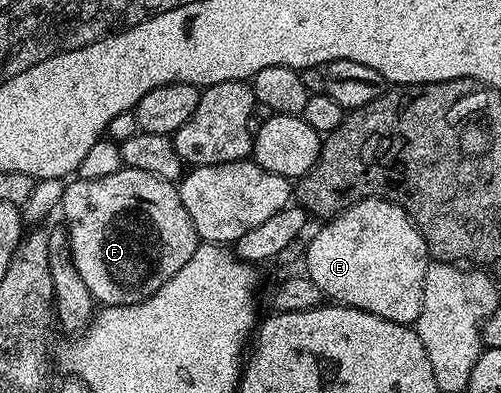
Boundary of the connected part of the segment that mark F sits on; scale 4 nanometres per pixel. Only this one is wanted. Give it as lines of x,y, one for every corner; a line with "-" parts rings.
122,167
115,175
103,179
70,180
61,196
59,213
60,209
65,216
63,226
69,234
70,255
75,268
94,302
102,306
146,301
179,271
179,267
183,267
183,263
187,263
187,259
191,259
191,255
195,255
199,244
191,215
187,215
187,207
183,207
180,188
174,182
147,175
147,171

